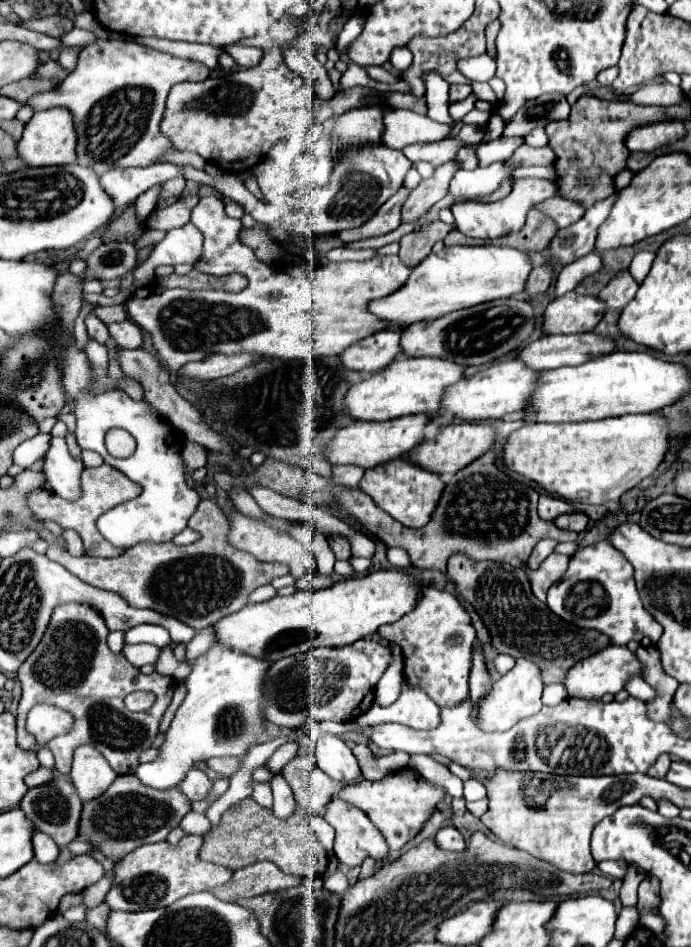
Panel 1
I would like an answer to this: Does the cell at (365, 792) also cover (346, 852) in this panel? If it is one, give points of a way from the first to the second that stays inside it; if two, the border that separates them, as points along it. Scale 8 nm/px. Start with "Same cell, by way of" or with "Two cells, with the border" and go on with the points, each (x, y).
Two cells, with the border (338, 795), (350, 804), (356, 805), (369, 817), (371, 823), (381, 832), (382, 838), (385, 839), (390, 850)

